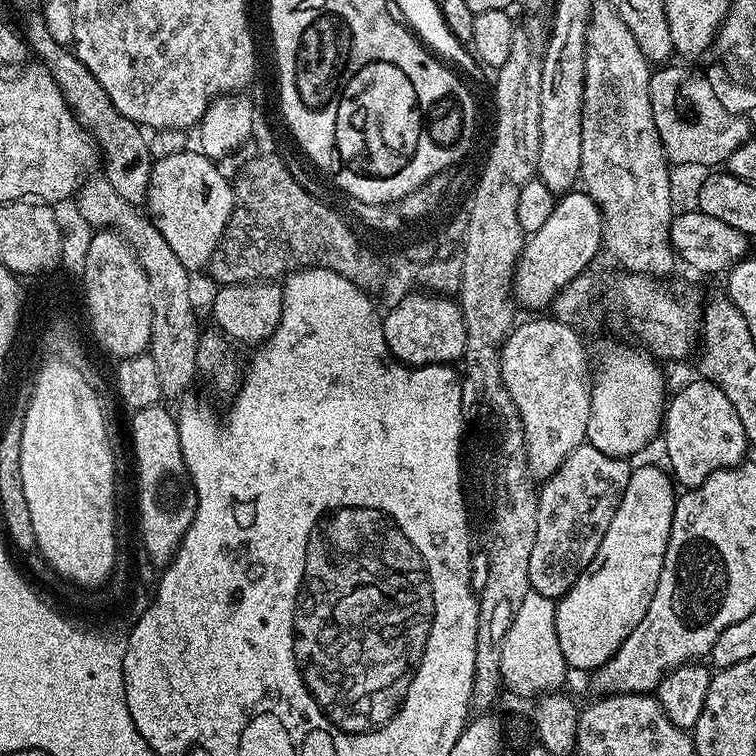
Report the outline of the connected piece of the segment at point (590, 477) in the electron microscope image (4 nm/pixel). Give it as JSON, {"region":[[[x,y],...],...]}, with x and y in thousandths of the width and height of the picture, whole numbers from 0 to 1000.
{"region":[[[770,586],[733,622],[726,635],[712,646],[712,708],[706,712],[706,729],[701,733],[702,782],[739,795],[765,770],[770,758],[778,755],[802,701],[807,701],[823,653],[833,638],[837,615],[824,603],[796,601],[780,586]]]}

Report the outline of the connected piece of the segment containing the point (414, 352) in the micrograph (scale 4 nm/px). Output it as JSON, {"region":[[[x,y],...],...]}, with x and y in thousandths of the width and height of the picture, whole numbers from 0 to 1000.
{"region":[[[549,385],[532,393],[505,418],[508,451],[519,466],[520,478],[541,484],[607,478],[616,463],[616,431],[607,401],[591,392]]]}

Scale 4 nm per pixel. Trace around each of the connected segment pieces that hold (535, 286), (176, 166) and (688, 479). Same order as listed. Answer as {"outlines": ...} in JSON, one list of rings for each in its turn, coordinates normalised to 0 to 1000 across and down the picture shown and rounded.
{"outlines":[[[[771,251],[745,255],[737,263],[728,288],[722,288],[722,295],[717,298],[717,304],[702,308],[694,316],[693,332],[677,361],[681,401],[689,409],[724,409],[743,381],[782,356],[778,353],[782,352],[783,343],[796,333],[798,320],[799,291],[791,271]]],[[[228,201],[205,213],[196,242],[194,279],[206,302],[220,315],[235,347],[251,362],[269,361],[302,302],[302,290],[312,276],[312,257],[304,238],[269,201]]],[[[930,500],[919,501],[913,504],[906,513],[897,515],[890,529],[888,525],[882,530],[876,557],[876,582],[878,577],[878,598],[884,602],[885,614],[882,618],[893,639],[905,648],[929,643],[929,638],[934,638],[934,632],[939,632],[939,627],[950,622],[974,619],[978,614],[985,612],[988,603],[984,602],[992,597],[987,569],[981,569],[981,557],[976,554],[976,546],[971,542],[966,526],[960,526],[960,521],[955,521],[955,516],[944,511],[944,505]]]]}

